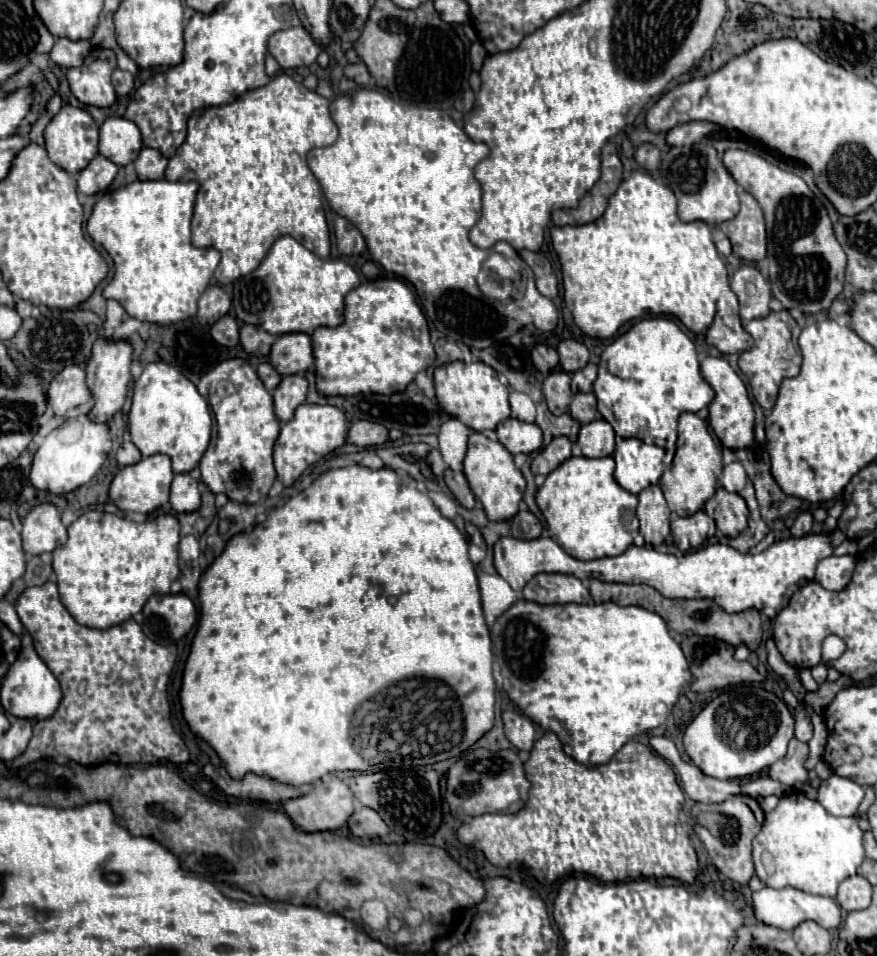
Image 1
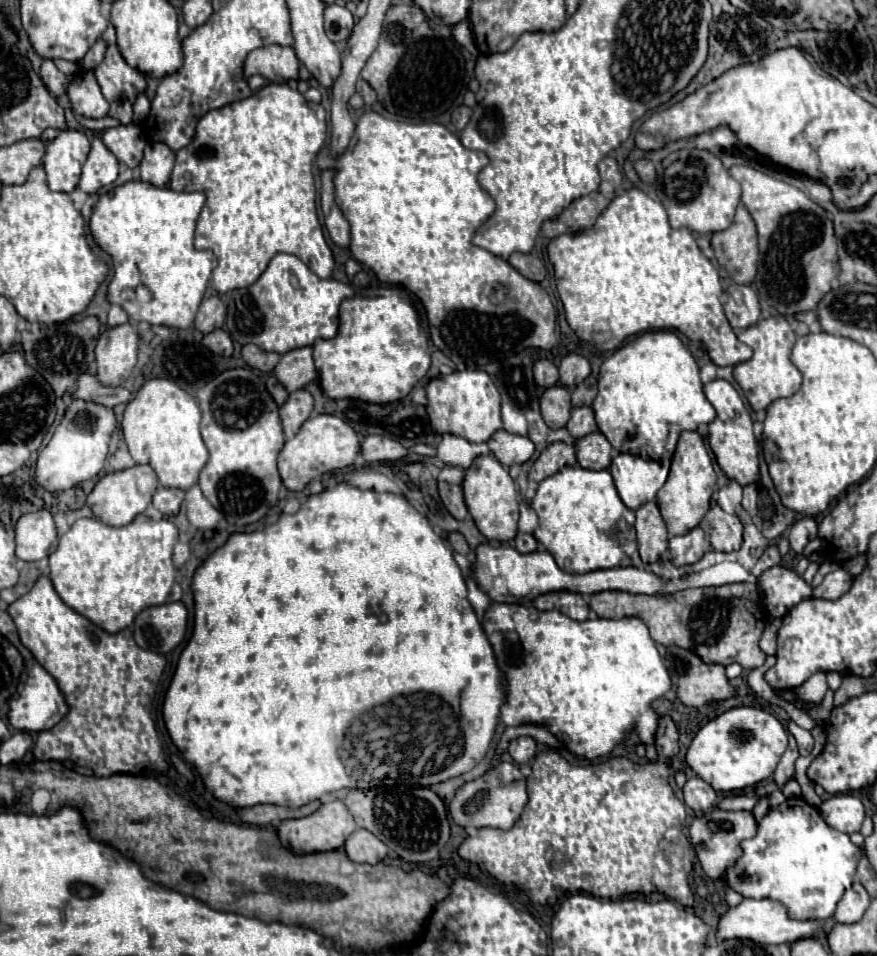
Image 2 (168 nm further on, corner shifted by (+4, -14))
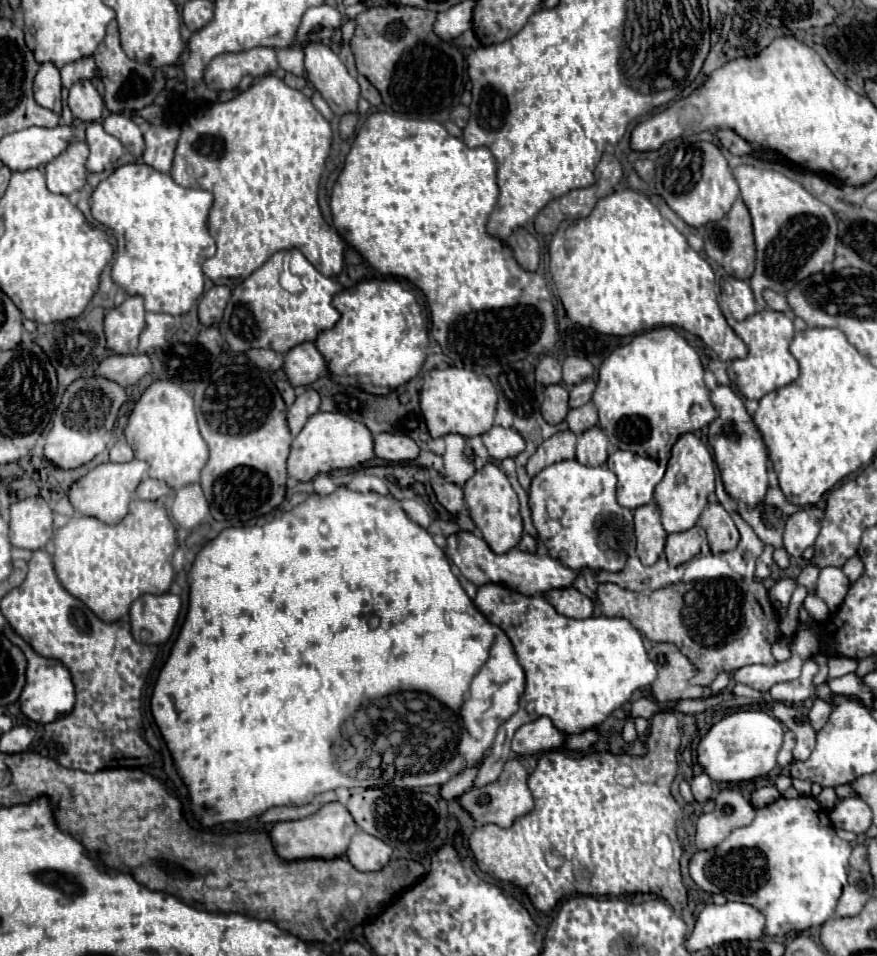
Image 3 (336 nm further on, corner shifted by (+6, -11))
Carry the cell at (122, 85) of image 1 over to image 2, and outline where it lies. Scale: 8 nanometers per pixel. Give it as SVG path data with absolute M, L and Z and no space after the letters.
M108 26L104 30L102 40L108 44L108 48L104 60L94 68L94 74L106 102L110 104L108 116L120 120L122 124L130 124L136 96L146 90L146 76L140 70L130 68L122 58L116 46L114 26Z

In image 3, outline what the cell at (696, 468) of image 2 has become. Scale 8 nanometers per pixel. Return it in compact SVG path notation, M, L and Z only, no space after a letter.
M684 433L672 447L670 460L668 461L668 469L664 479L658 483L654 489L654 501L660 507L661 523L664 525L667 533L678 533L692 529L702 513L702 509L708 503L708 493L712 491L714 485L714 459L708 451L708 447L700 441L700 437L696 437L694 433Z

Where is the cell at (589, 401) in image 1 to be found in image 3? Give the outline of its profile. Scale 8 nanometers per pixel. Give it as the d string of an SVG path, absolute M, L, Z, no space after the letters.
M590 401L578 409L572 409L566 417L568 427L574 435L582 435L586 429L594 427L598 423L598 415L596 415L596 405Z

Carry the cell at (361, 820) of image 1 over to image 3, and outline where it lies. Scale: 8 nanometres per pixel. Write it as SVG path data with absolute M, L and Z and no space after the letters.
M358 831L346 851L348 861L358 869L358 871L380 871L392 855L390 845L384 841L378 841L376 837L370 837L370 833Z

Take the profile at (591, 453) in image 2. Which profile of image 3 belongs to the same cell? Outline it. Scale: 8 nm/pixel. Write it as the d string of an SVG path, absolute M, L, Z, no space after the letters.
M592 427L578 437L576 459L588 467L598 467L598 465L606 463L606 459L608 459L608 437L606 437L606 433L602 433L600 427Z

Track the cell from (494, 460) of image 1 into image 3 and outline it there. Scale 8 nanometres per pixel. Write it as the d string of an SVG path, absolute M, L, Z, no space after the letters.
M486 463L482 469L478 469L466 481L464 497L466 497L466 505L472 521L482 531L484 541L490 545L490 549L494 549L494 553L506 553L506 549L512 549L518 545L522 537L522 517L518 511L518 495L498 465Z

